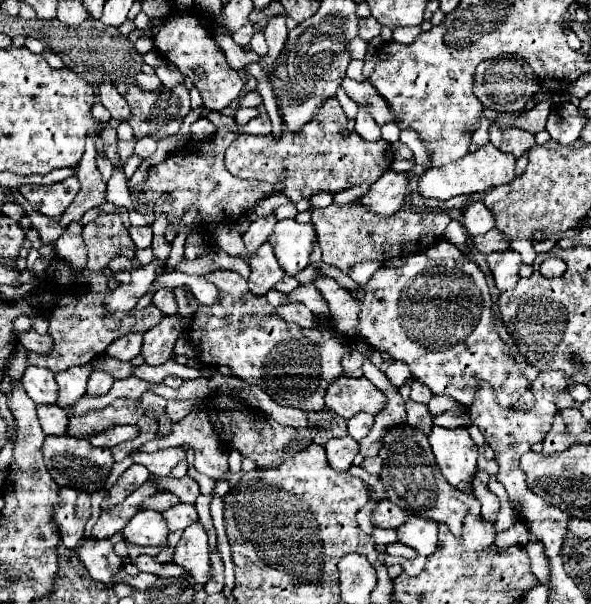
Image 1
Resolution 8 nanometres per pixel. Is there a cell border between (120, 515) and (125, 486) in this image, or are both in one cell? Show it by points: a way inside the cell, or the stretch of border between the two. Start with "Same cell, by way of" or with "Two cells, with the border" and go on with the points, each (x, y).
Two cells, with the border (100, 513), (120, 505), (128, 496), (134, 494), (139, 487), (148, 482)

